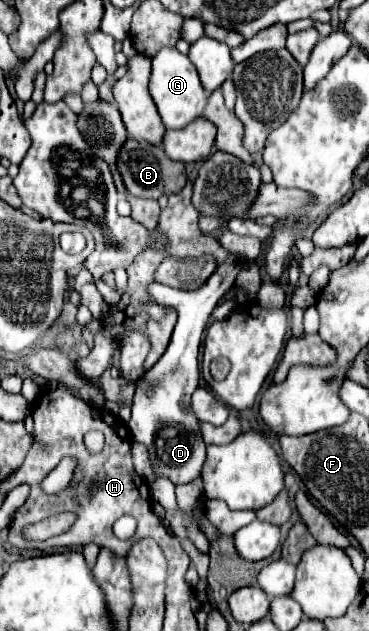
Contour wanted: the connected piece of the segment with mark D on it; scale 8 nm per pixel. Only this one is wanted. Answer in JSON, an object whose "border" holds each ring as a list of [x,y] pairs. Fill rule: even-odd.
{"border":[[[231,254],[217,266],[213,276],[197,290],[175,290],[163,284],[151,284],[151,296],[177,310],[179,320],[173,330],[167,352],[161,360],[135,382],[135,396],[131,406],[129,432],[135,442],[147,446],[153,468],[159,476],[167,476],[173,484],[187,484],[201,476],[205,464],[205,442],[201,436],[201,422],[191,412],[191,394],[199,388],[199,344],[207,320],[225,292],[235,284],[237,274],[247,262],[245,254]]]}

